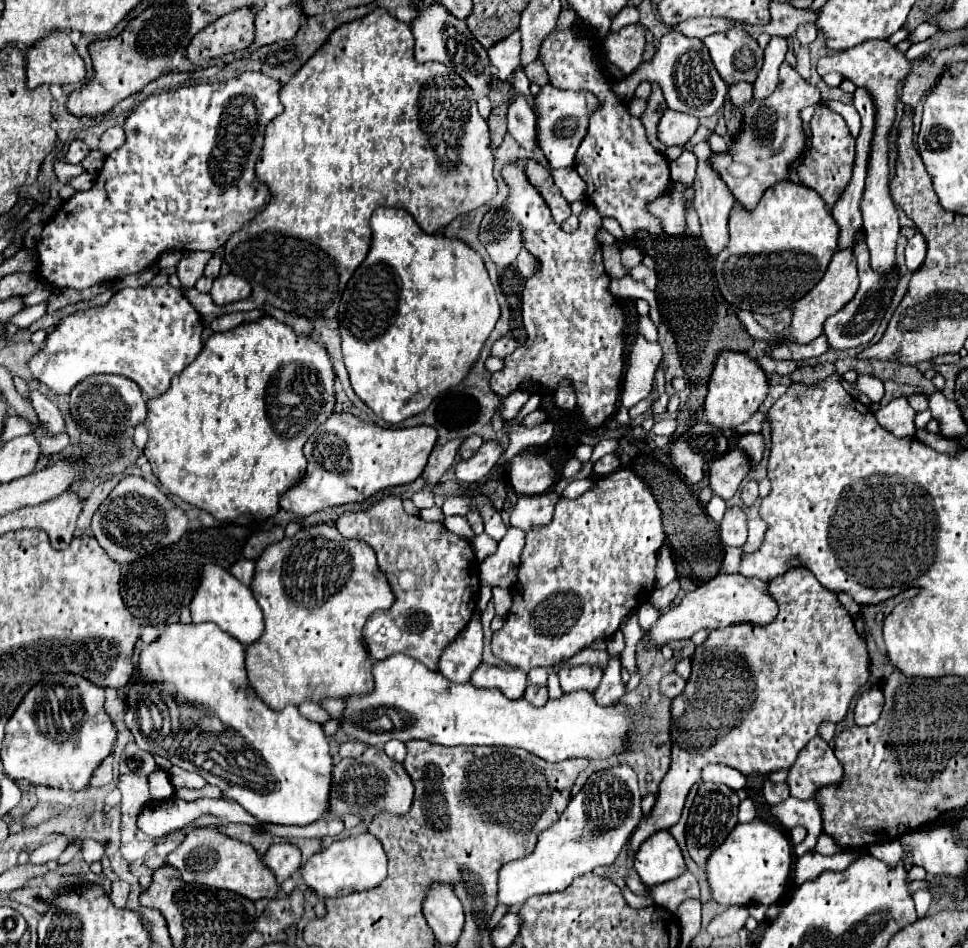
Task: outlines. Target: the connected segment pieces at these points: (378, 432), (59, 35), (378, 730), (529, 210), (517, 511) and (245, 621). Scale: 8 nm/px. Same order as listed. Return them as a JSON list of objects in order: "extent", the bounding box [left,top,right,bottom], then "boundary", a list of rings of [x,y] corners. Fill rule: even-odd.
[{"extent":[279,412,437,516],"boundary":[[[333,412],[327,422],[307,438],[305,476],[283,494],[279,506],[297,516],[309,516],[331,506],[363,502],[383,488],[413,482],[423,474],[435,440],[437,432],[425,424],[413,428],[381,428],[353,414]]]},{"extent":[25,30,85,88],"boundary":[[[55,30],[55,34],[47,34],[47,38],[41,38],[35,46],[25,48],[25,62],[27,62],[27,86],[37,88],[39,84],[69,84],[69,82],[81,82],[85,80],[85,64],[81,56],[77,54],[69,32]]]},{"extent":[337,654,637,762],"boundary":[[[393,654],[385,660],[375,662],[373,680],[375,686],[369,694],[345,698],[345,712],[341,718],[337,718],[337,722],[351,740],[359,740],[375,748],[381,748],[391,738],[397,738],[401,742],[427,740],[441,746],[515,746],[529,750],[531,754],[547,762],[561,762],[565,758],[609,758],[623,752],[627,728],[631,722],[637,724],[633,710],[625,706],[599,706],[595,704],[593,696],[583,690],[563,694],[559,700],[549,700],[543,708],[535,708],[525,698],[507,700],[499,690],[481,690],[475,688],[471,682],[449,682],[439,672],[427,670],[427,666],[415,662],[407,654]]]},{"extent":[491,164,625,428],"boundary":[[[521,164],[503,166],[501,176],[509,188],[503,208],[519,224],[523,246],[535,256],[541,268],[525,280],[523,288],[521,312],[527,342],[503,360],[503,370],[491,374],[491,390],[497,396],[507,396],[525,380],[555,390],[561,380],[569,380],[583,424],[597,428],[615,410],[625,368],[625,314],[619,300],[609,292],[611,278],[603,268],[601,244],[597,242],[601,216],[587,204],[581,212],[579,228],[567,234],[551,220],[547,204],[527,182]]]},{"extent":[511,490,559,532],"boundary":[[[549,490],[547,494],[533,494],[533,496],[521,494],[511,512],[511,526],[517,526],[527,532],[533,526],[543,526],[551,522],[557,500],[559,494],[555,490]]]},{"extent":[189,564,263,646],"boundary":[[[215,564],[203,566],[203,576],[193,594],[189,608],[191,608],[193,622],[213,622],[223,632],[237,638],[245,646],[259,640],[259,636],[263,634],[263,612],[257,600],[253,598],[249,586],[243,586],[233,574],[229,574],[229,570],[221,566],[215,566]]]}]

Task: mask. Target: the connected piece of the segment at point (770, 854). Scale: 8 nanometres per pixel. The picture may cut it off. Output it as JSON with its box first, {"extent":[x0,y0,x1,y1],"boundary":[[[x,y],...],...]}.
{"extent":[707,820,791,906],"boundary":[[[753,820],[747,824],[737,824],[735,830],[725,838],[725,842],[707,858],[707,882],[715,902],[723,906],[771,906],[783,894],[789,872],[791,872],[791,846],[783,832],[775,826]]]}

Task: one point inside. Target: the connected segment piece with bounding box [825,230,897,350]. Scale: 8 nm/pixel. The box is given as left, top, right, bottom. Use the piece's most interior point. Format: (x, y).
(855, 324)

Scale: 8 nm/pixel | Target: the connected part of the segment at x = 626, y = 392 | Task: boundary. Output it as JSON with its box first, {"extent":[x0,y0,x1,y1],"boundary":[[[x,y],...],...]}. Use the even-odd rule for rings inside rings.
{"extent":[621,336,663,408],"boundary":[[[641,336],[635,338],[635,342],[631,344],[629,368],[621,390],[621,404],[625,408],[633,408],[637,402],[649,396],[653,376],[661,362],[661,356],[663,356],[663,350],[659,342],[647,342]]]}

